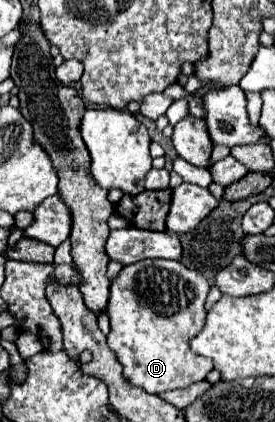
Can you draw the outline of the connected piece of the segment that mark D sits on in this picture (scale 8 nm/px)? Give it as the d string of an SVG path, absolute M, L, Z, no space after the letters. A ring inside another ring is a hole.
M141 260L123 266L117 280L111 282L107 314L111 332L107 346L123 366L123 376L149 394L163 394L177 388L189 388L207 378L213 362L191 352L189 340L205 324L205 300L211 284L177 260Z

